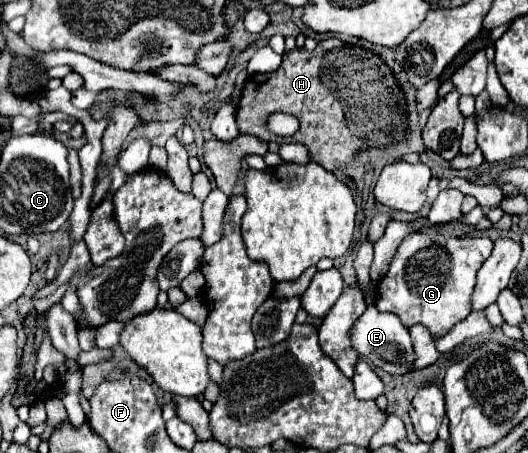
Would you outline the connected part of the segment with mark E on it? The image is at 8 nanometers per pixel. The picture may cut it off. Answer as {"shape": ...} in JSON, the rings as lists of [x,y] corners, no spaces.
{"shape":[[[368,305],[364,315],[356,319],[356,325],[348,331],[348,339],[352,339],[352,349],[356,349],[360,359],[370,359],[370,365],[382,367],[390,375],[404,375],[412,371],[412,341],[408,329],[400,323],[400,319],[392,313],[380,313],[374,305]]]}

